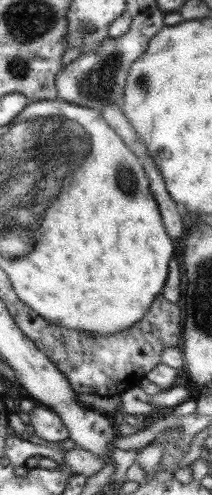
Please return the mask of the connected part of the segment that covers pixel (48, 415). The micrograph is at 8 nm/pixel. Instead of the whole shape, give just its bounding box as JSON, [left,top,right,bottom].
[27,404,68,443]

